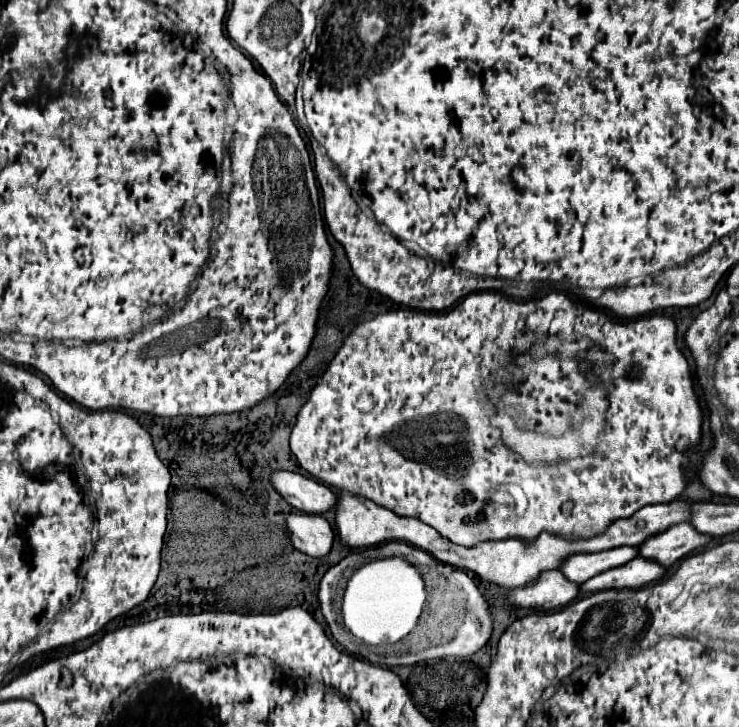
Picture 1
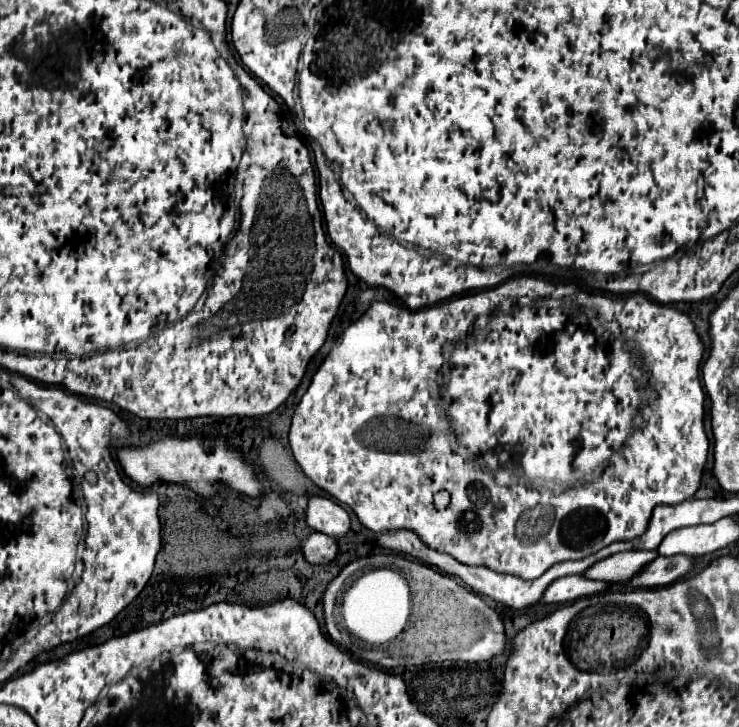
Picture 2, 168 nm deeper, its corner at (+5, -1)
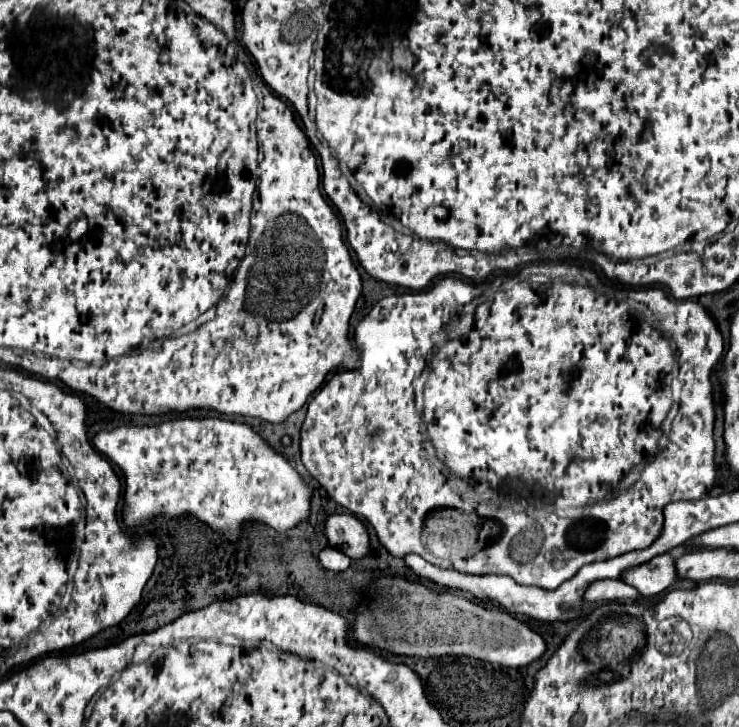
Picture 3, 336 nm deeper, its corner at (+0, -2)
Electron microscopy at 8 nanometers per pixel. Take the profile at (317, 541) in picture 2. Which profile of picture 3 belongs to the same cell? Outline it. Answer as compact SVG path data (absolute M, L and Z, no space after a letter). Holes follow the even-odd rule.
M325 547L321 553L319 553L319 561L325 569L329 571L345 571L349 565L351 565L351 559L343 553L343 551L337 551L335 547Z

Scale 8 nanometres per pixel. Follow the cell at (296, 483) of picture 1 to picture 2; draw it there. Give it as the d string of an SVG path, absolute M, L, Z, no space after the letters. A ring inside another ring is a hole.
M314 496L308 502L306 522L312 530L328 534L332 538L342 538L350 532L350 516L344 508L328 498Z

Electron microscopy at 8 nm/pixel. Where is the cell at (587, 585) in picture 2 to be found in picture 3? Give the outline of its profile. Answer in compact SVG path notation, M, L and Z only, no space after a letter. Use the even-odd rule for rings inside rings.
M603 579L597 583L589 583L589 587L585 589L583 599L585 601L627 601L627 599L639 599L641 595L637 593L637 589L633 589L631 585L623 583L621 579Z

